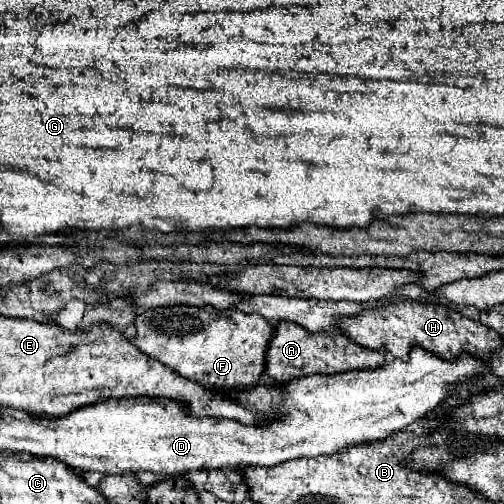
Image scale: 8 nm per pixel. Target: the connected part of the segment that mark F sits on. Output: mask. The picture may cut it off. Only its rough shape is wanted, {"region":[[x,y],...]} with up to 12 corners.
{"region":[[144,309],[134,345],[206,389],[264,373],[270,321],[238,309]]}

